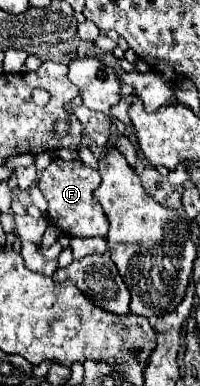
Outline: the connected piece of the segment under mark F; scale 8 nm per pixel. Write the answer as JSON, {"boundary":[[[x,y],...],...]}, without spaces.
{"boundary":[[[53,159],[51,165],[41,173],[39,189],[49,203],[49,223],[59,227],[71,237],[105,237],[107,235],[107,217],[103,209],[93,199],[93,189],[101,183],[99,171],[83,165],[81,161],[61,161]]]}

